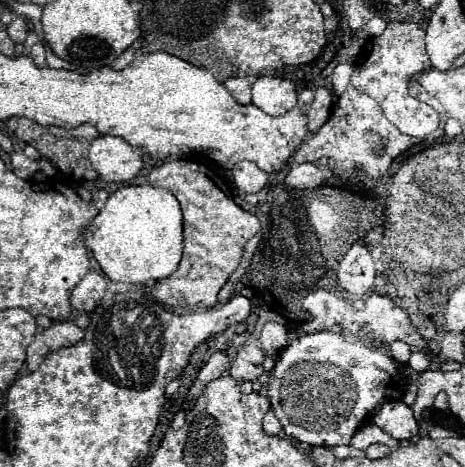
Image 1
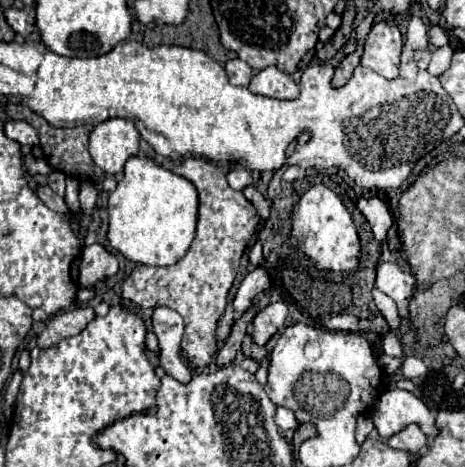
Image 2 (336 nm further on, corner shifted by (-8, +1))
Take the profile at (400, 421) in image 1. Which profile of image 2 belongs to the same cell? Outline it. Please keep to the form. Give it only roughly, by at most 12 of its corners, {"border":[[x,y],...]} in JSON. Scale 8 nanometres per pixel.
{"border":[[384,391],[372,421],[384,439],[416,423],[430,439],[436,417],[414,393]]}

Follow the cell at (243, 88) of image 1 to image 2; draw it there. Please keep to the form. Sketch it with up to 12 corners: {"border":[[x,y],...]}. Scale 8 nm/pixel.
{"border":[[240,59],[226,63],[232,85],[248,87],[252,69]]}

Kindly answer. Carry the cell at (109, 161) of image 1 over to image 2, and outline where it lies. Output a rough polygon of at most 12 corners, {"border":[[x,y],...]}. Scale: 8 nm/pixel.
{"border":[[128,119],[90,133],[92,161],[120,175],[138,155],[140,133]]}

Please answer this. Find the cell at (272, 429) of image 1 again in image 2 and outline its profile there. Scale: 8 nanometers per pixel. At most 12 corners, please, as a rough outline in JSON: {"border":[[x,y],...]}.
{"border":[[278,407],[276,425],[296,429],[296,417],[290,409]]}

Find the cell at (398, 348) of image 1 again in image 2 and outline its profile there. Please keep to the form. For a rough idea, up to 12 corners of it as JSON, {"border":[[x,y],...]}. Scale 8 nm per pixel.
{"border":[[372,289],[378,311],[392,331],[402,327],[396,303],[386,293]]}

